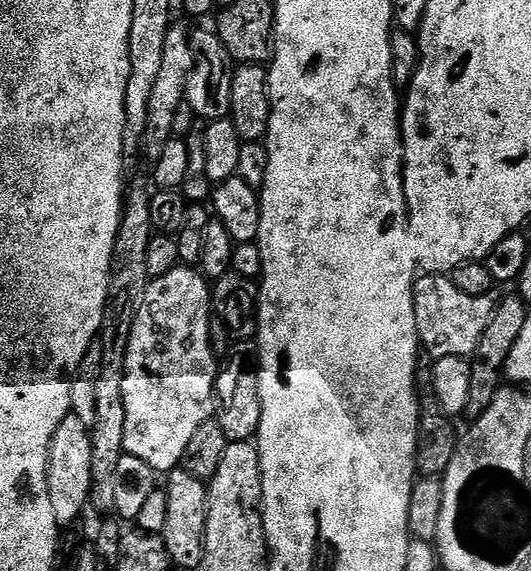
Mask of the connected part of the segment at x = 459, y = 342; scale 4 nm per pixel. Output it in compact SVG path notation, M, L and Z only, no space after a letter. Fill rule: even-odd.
M422 273L413 283L413 303L415 304L415 324L420 349L427 351L435 360L447 356L468 359L479 348L479 340L483 332L487 332L487 324L491 324L491 316L498 299L493 294L467 296L467 292L459 292L459 288L455 288L452 277Z

